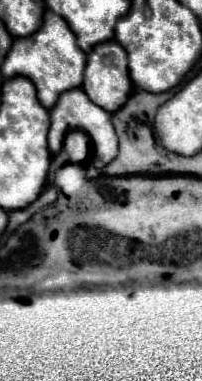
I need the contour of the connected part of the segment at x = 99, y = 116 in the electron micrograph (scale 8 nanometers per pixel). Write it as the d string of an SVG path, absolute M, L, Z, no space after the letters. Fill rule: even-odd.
M81 89L65 91L61 99L57 101L57 107L51 109L51 129L49 129L49 149L53 155L57 155L63 147L63 139L69 131L83 131L93 141L93 165L97 169L103 169L107 163L111 163L117 157L117 135L111 123L111 115L107 111L101 111Z

